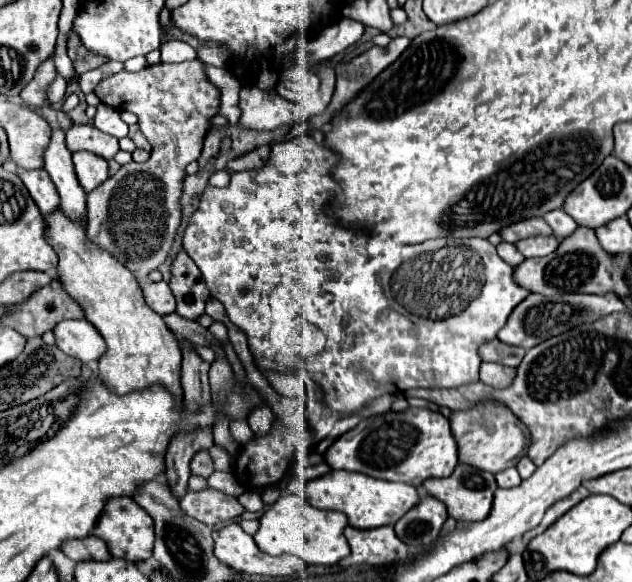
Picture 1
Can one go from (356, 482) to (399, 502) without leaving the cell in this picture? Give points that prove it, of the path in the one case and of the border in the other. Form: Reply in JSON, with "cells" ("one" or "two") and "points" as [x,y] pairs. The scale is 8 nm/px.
{"cells":"one","points":[[384,491]]}

